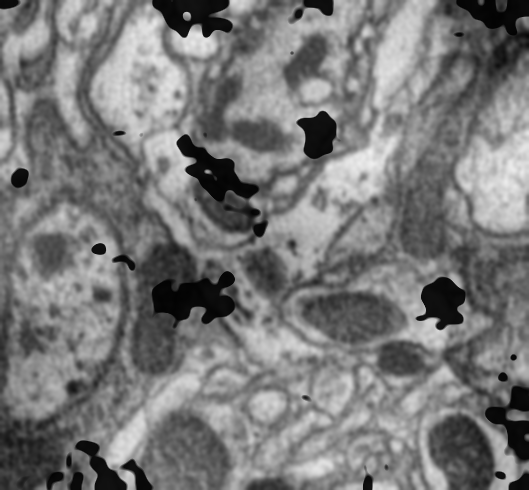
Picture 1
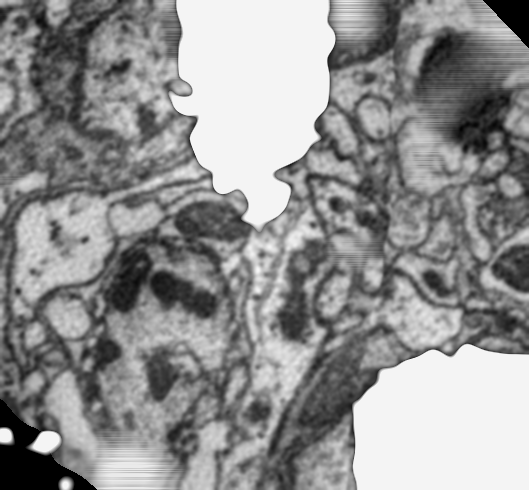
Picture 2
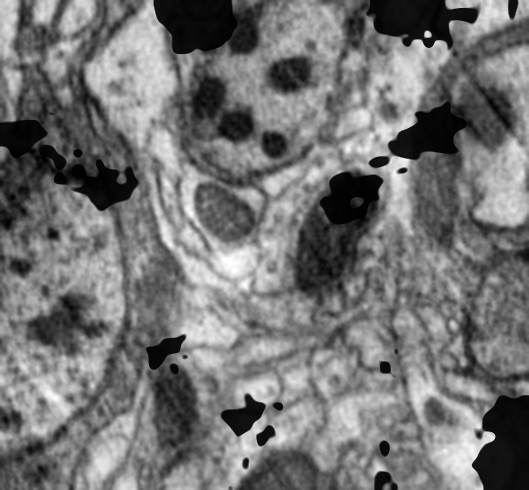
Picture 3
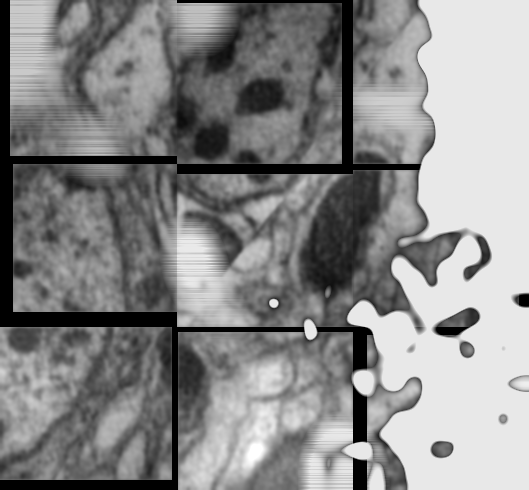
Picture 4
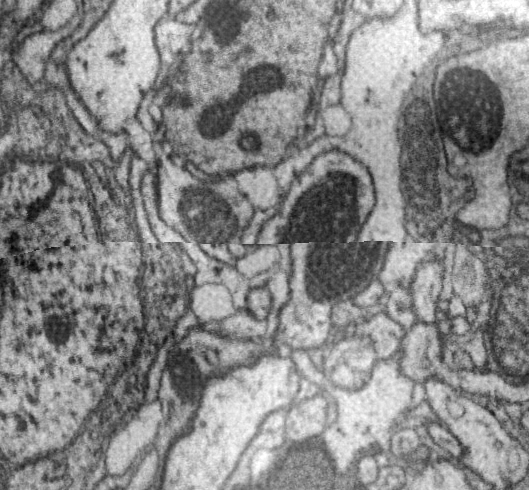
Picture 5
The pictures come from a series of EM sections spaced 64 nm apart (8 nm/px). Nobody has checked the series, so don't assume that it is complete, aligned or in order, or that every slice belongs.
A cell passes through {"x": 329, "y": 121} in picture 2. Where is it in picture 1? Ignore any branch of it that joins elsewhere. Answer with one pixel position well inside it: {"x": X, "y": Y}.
{"x": 223, "y": 383}

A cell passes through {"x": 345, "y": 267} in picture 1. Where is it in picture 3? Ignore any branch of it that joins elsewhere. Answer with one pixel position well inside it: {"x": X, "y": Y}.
{"x": 332, "y": 303}

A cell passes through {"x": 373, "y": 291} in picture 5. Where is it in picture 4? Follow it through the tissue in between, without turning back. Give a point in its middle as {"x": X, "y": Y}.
{"x": 355, "y": 283}

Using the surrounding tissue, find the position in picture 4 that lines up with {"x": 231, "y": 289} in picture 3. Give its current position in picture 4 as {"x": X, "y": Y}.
{"x": 243, "y": 281}

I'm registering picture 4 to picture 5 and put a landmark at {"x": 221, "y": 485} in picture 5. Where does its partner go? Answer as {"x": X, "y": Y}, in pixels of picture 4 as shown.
{"x": 217, "y": 473}

